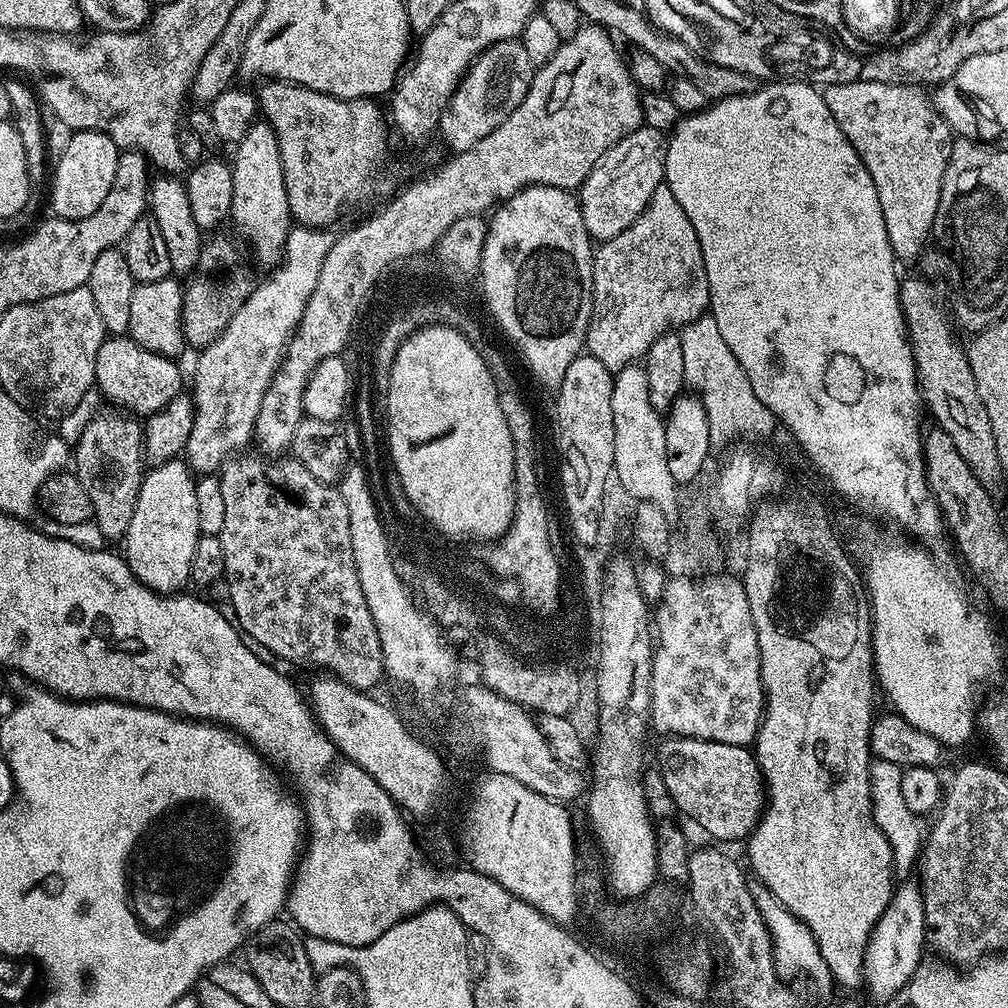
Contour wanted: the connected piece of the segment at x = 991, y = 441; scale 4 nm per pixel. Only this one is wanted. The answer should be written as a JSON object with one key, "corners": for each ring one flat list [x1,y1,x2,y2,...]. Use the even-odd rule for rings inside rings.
{"corners":[[922,277,901,279,900,305,904,311,908,341,912,344,916,381,920,383,923,407,927,415,929,412,936,419,933,420,935,427,950,434,954,450,962,454,962,462,970,466,974,478,978,478,978,482,982,482,982,486,989,492,996,494,1004,484,1006,470,998,458,994,426,990,426,990,414,986,414,986,406,982,406,982,394,978,394,974,370,968,361,965,345,956,341,956,336,952,333,953,321,942,300,941,304,935,290]]}

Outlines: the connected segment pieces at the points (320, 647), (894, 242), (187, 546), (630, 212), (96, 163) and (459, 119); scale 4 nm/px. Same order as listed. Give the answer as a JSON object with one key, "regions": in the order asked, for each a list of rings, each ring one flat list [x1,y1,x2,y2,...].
{"regions":[[[236,454,225,460,224,467,221,468,218,473,220,481,222,482,222,499,225,501,226,505,226,518,222,525,219,537,222,542,222,554,226,554,226,570,224,571,224,579,230,584,230,596,227,603,232,604,234,606,234,614,238,614,239,631,243,633,243,635,247,637,253,645,259,646,261,649,264,647,265,650,263,649,263,651,265,653,273,652,274,655,281,656,282,659,289,660,292,664,309,664,312,668,320,668,316,670,323,670,325,673,335,676,336,679,349,684,351,688,357,690,372,690,372,687,374,687,375,684,378,683,384,675,386,675,384,655,382,654,382,642,378,636,378,630,376,629,376,623,374,622,374,618,370,612,370,606,366,602,366,598,362,592,362,582,358,580,358,570,354,566,354,550,350,544,350,510,346,510,346,502,342,502,342,494,340,493,339,487,318,482,318,478,314,478,314,474,310,474,310,470,306,470,306,466,302,466,302,462,298,462,294,458,265,458,260,454,255,454,256,456,244,455,248,454]],[[862,79,830,85,823,89,822,95,830,114,834,114,834,122,838,122,842,134,846,134,858,158,862,158,866,170,870,170,870,178,874,178,874,190,878,190,878,202,882,202,882,218,886,218,886,234,897,261,912,260,920,251,921,255,929,243,932,223,938,214,942,178,954,139,952,129,936,113,933,97,923,87,887,85,886,82]],[[183,459,155,465,138,490,134,518,122,541,122,555,145,586,161,594,176,594,192,579,194,546,202,535,198,526,197,477]],[[641,126,631,132,622,142,618,142,609,148,600,161,594,166,594,170,585,178,584,183,578,189,578,199,582,210,582,222,586,222,586,230,593,241,603,242,622,234,626,226,630,226,642,214,642,210,650,202,654,190,664,183,664,150,666,147,665,133,656,128]],[[73,131,68,145,60,152,60,161,56,164,56,173,51,173,52,208,59,219,67,222,81,220,98,206,102,206,102,198,110,194,110,186,114,186,114,174,118,174,118,158,121,149,106,134,101,132]],[[519,39,503,40,486,49,468,68,468,72,450,98,448,107,440,116,439,135,444,135,453,153,470,150,486,134,490,134,526,98,526,90,534,75,534,66]]]}

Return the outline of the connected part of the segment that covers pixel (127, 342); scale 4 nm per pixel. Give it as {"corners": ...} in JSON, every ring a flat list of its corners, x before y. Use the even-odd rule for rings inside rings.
{"corners":[[109,335,98,346,95,387,109,405,140,418,153,416,167,406,175,396,181,395,186,376,180,373,177,361,171,356,159,356,134,342,132,337]]}

